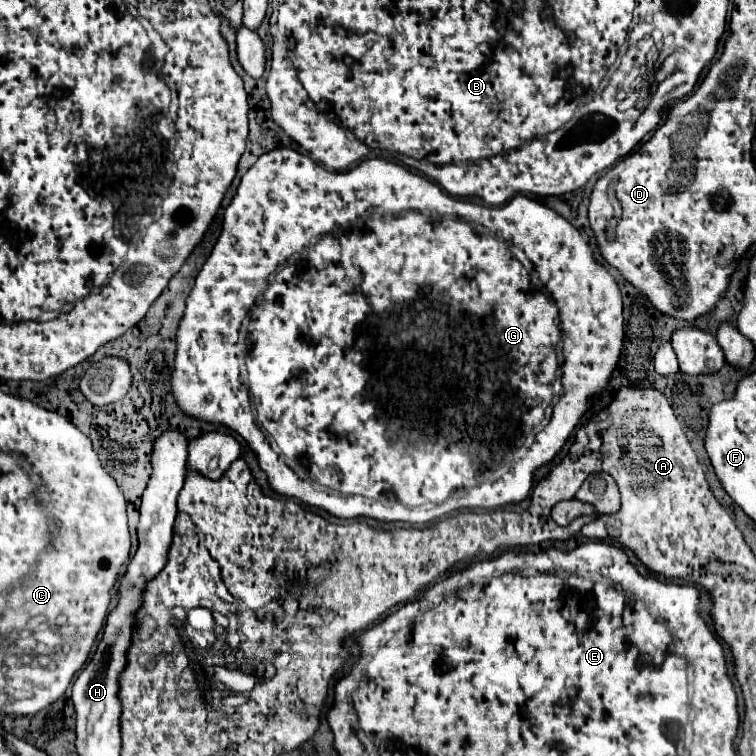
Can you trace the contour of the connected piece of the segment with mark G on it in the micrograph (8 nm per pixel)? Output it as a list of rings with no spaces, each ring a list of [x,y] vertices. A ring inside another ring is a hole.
[[[281,147],[281,149],[273,149],[273,151],[269,151],[269,153],[263,153],[263,155],[255,161],[255,165],[243,175],[243,179],[241,179],[241,183],[239,183],[239,187],[237,187],[237,195],[235,195],[233,201],[229,203],[229,207],[225,209],[221,235],[219,235],[217,243],[213,245],[213,251],[211,251],[209,259],[205,261],[203,269],[199,271],[199,275],[197,275],[197,279],[195,279],[195,285],[193,285],[193,289],[191,289],[189,295],[187,295],[185,305],[187,305],[187,309],[185,309],[185,315],[183,315],[183,319],[181,319],[181,323],[179,323],[179,329],[177,329],[177,351],[175,351],[173,371],[171,371],[171,393],[173,393],[173,397],[175,397],[177,407],[179,407],[187,417],[191,417],[191,419],[205,421],[205,423],[213,423],[213,425],[221,425],[221,427],[225,427],[225,429],[229,429],[229,431],[241,435],[241,437],[245,439],[245,443],[249,445],[249,449],[257,455],[259,467],[263,467],[263,471],[267,473],[269,485],[271,485],[271,489],[273,489],[275,493],[285,495],[285,497],[295,497],[295,499],[299,499],[303,505],[323,509],[323,511],[331,513],[331,515],[337,517],[337,519],[369,517],[369,519],[375,519],[375,521],[381,521],[381,523],[401,521],[401,523],[409,523],[409,525],[423,525],[423,523],[435,521],[435,519],[439,519],[439,517],[443,517],[443,515],[449,515],[449,513],[453,513],[453,511],[459,511],[459,509],[471,509],[471,511],[473,511],[473,509],[487,509],[487,511],[491,511],[491,509],[499,509],[499,507],[503,507],[503,505],[521,503],[523,499],[527,499],[527,495],[529,495],[529,491],[531,491],[533,473],[535,473],[541,465],[547,465],[547,463],[561,451],[561,447],[567,443],[571,431],[575,429],[577,421],[589,411],[591,401],[593,401],[593,399],[599,399],[599,397],[607,391],[607,385],[609,385],[609,381],[611,381],[611,375],[613,375],[613,371],[615,371],[617,365],[619,365],[621,347],[623,347],[623,303],[621,303],[621,291],[619,291],[619,287],[617,287],[613,275],[611,275],[603,265],[599,265],[599,263],[593,259],[591,247],[589,247],[587,241],[581,237],[581,233],[577,231],[577,228],[561,217],[559,213],[555,213],[553,209],[549,209],[549,207],[542,202],[536,199],[529,199],[527,195],[519,195],[519,193],[517,193],[517,195],[511,197],[511,201],[507,201],[507,203],[503,203],[503,205],[499,205],[499,207],[475,205],[475,203],[471,203],[471,201],[463,201],[463,199],[455,199],[455,197],[447,195],[437,183],[427,181],[427,179],[421,177],[421,175],[409,173],[407,169],[399,167],[397,163],[391,163],[391,161],[385,161],[385,159],[363,159],[357,167],[353,167],[353,169],[349,169],[349,171],[327,171],[325,167],[321,167],[319,163],[315,163],[313,159],[309,159],[307,155],[301,155],[301,153],[297,153],[297,151],[293,151],[293,149],[287,149],[287,147]],[[365,213],[377,213],[377,215],[363,217]],[[247,311],[249,311],[249,321],[251,321],[251,325],[249,325],[249,339],[248,337],[242,338],[240,335],[243,315],[247,315]],[[559,317],[561,317],[561,325],[563,325],[563,357],[565,357],[565,361],[563,361],[563,377],[561,377],[561,383],[563,383],[561,401],[553,407],[549,425],[547,425],[543,431],[539,431],[539,433],[535,435],[535,443],[533,443],[533,447],[529,449],[529,453],[527,453],[525,457],[521,457],[518,461],[513,461],[511,455],[511,451],[513,451],[513,435],[515,435],[517,431],[521,431],[521,433],[533,433],[533,429],[535,429],[537,425],[543,423],[545,409],[547,409],[547,405],[551,403],[551,397],[553,397],[555,371],[557,371],[557,367],[559,367],[557,353],[555,353],[555,347],[557,347],[557,343],[559,343],[559,339],[561,339]],[[238,344],[247,345],[243,348],[247,349],[247,351],[245,351],[245,369],[247,369],[247,377],[249,377],[247,387],[249,387],[249,393],[251,393],[251,397],[253,397],[253,411],[255,411],[257,423],[261,425],[261,429],[265,431],[265,435],[267,435],[269,439],[273,439],[273,443],[279,447],[283,459],[279,459],[279,455],[273,451],[271,443],[267,443],[267,439],[263,439],[263,431],[259,431],[259,427],[255,427],[255,419],[251,419],[253,413],[251,413],[251,401],[247,399],[247,389],[245,389],[245,387],[241,385],[241,381],[237,379]],[[391,383],[395,383],[395,385],[399,385],[399,387],[397,387],[397,389],[395,389],[395,387],[391,389],[391,387],[389,387]],[[299,477],[311,481],[313,485],[321,485],[321,487],[325,487],[325,489],[331,491],[331,493],[339,493],[339,495],[327,495],[327,491],[317,491],[317,487],[311,487],[311,483],[299,483]]]

